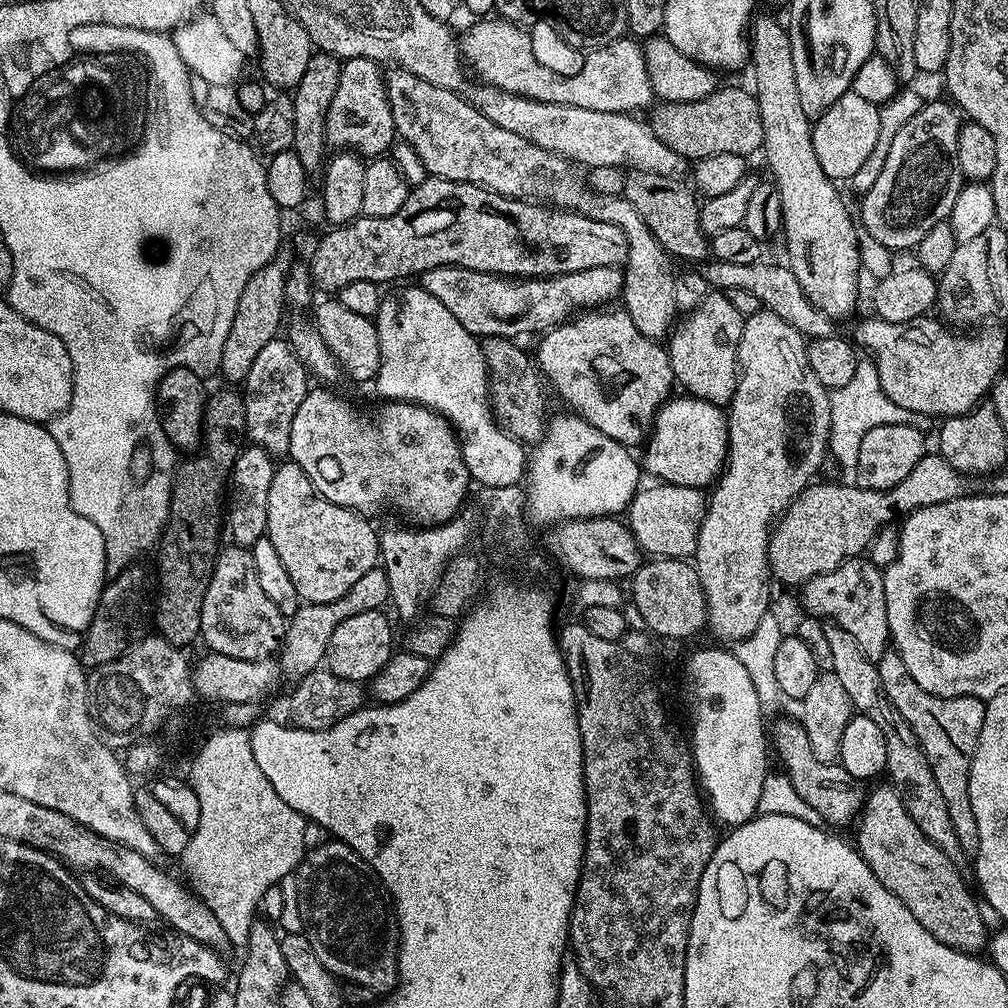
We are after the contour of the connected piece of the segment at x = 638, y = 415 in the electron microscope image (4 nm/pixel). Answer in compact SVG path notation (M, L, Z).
M620 306L583 311L575 318L549 329L539 340L540 345L534 351L535 363L551 391L553 388L572 407L569 409L575 415L602 430L606 438L614 438L622 445L640 446L645 443L656 419L656 411L673 395L672 388L676 384L667 347L661 341L646 338L646 334L630 322L630 314Z

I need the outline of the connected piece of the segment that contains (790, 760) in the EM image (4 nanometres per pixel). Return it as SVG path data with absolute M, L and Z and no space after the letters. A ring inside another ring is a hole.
M794 720L780 723L778 733L772 736L772 746L775 753L777 750L785 766L783 769L791 780L796 793L820 813L822 820L827 825L829 823L836 826L844 826L848 823L851 825L857 819L863 807L863 790L861 792L857 781L846 774L838 762L824 763L815 757L802 724Z

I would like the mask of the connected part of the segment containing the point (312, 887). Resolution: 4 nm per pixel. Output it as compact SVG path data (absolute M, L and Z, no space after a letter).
M328 838L325 841L325 844L320 844L317 848L309 847L303 862L301 862L300 867L295 871L299 884L299 903L301 918L303 920L303 931L308 937L310 946L314 946L314 954L318 954L322 966L326 966L326 970L330 970L337 978L348 984L366 986L369 993L375 994L375 992L380 992L376 994L387 994L396 986L398 979L398 954L400 953L400 923L394 919L392 898L388 895L388 891L384 889L383 882L372 871L372 867L353 848L346 846L341 840L335 838Z

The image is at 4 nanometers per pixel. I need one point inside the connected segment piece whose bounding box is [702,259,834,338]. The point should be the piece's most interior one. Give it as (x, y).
(777, 290)

